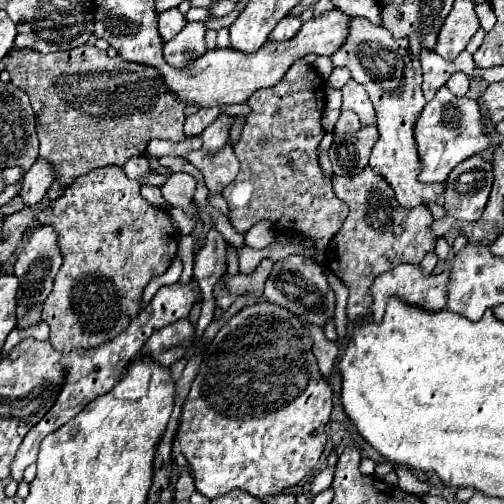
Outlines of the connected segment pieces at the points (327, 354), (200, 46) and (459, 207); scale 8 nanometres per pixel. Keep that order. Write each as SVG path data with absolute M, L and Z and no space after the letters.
M304 324L304 326L306 326L306 330L310 332L310 336L314 340L312 352L314 352L316 360L318 360L320 372L322 372L322 376L326 380L330 380L330 376L334 372L334 366L336 366L336 360L338 360L338 354L340 354L340 348L338 348L336 342L326 340L326 336L324 336L324 332L320 328L316 328L312 324Z
M190 22L178 36L166 42L164 56L168 64L174 64L176 68L180 68L200 58L206 52L204 32L206 32L206 26L202 22Z
M472 156L458 164L448 180L444 192L446 214L458 220L474 222L482 216L490 188L494 182L492 162L482 156Z

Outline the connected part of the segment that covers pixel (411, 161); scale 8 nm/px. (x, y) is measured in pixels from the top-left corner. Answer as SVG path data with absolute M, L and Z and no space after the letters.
M350 16L348 36L344 44L334 54L330 54L330 60L336 68L348 68L352 78L368 90L370 100L374 104L378 116L380 140L372 150L370 168L376 174L384 176L384 180L396 192L396 200L406 210L412 210L416 206L426 206L428 202L438 202L440 194L444 192L444 186L420 184L418 180L422 166L420 166L418 146L414 140L414 128L424 110L426 98L422 94L422 68L418 58L412 56L408 40L404 38L396 40L390 36L386 28Z

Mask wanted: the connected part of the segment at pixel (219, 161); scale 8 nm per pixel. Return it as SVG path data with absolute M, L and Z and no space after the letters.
M226 142L226 146L216 154L206 154L202 150L196 150L192 154L186 154L184 160L196 166L204 174L206 186L214 194L220 194L236 178L240 168L230 142Z

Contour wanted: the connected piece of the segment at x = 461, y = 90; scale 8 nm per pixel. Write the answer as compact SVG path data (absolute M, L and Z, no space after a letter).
M456 72L456 74L452 74L452 78L448 80L446 86L450 88L452 94L464 96L464 94L468 92L468 86L470 86L470 76L466 76L466 74L462 74L462 72Z

